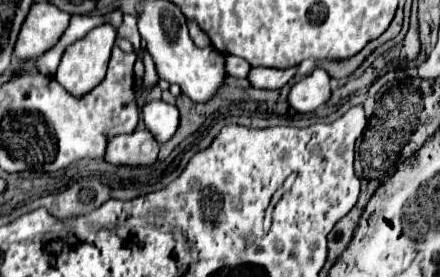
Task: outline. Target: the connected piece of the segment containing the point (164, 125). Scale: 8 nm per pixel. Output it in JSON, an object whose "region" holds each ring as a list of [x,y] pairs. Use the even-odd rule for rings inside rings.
{"region":[[[163,100],[143,106],[143,120],[157,142],[167,142],[179,128],[179,110]]]}

